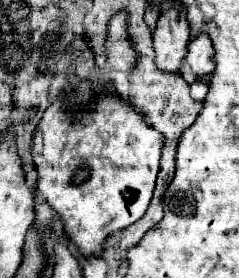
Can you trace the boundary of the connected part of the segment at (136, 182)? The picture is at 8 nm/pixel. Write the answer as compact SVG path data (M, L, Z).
M99 89L99 95L85 111L87 113L71 119L63 101L51 103L33 135L33 161L39 175L37 193L41 193L61 217L71 243L75 243L85 257L91 257L101 255L101 245L111 233L133 225L147 211L159 173L163 137L145 123L143 115L131 103L119 95L109 95L105 89Z

